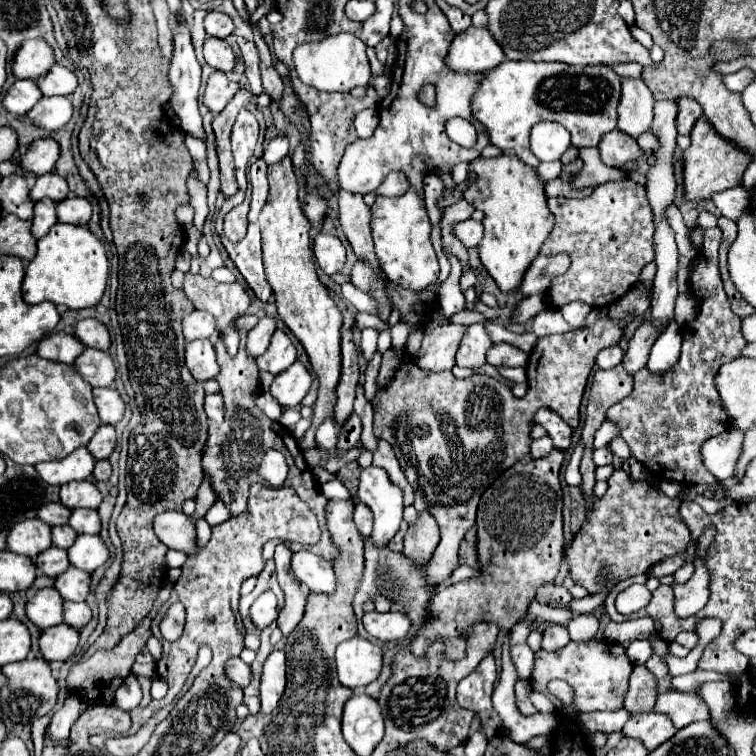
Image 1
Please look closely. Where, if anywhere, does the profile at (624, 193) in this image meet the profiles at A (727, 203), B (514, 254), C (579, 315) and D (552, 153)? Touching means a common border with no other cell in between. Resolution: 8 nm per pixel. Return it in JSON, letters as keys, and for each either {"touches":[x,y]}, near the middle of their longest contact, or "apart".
{"A":"apart","B":{"touches":[552,226]},"C":{"touches":[574,300]},"D":"apart"}

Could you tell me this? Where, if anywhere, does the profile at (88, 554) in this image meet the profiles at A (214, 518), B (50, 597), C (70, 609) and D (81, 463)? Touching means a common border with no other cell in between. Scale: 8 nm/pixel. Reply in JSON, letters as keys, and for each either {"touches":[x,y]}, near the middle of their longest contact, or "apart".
{"A":"apart","B":"apart","C":"apart","D":"apart"}

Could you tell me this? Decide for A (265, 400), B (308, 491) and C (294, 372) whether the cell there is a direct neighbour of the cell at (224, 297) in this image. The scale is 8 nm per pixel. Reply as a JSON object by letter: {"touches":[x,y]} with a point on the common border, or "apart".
{"A":"apart","B":{"touches":[226,347]},"C":"apart"}

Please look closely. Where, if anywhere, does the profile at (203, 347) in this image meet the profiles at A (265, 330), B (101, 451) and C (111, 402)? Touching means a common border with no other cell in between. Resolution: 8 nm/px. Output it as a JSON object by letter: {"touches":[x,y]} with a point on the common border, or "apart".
{"A":"apart","B":"apart","C":"apart"}

